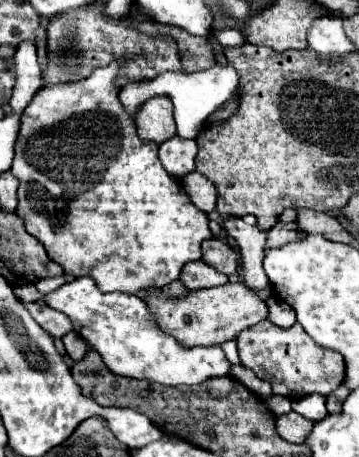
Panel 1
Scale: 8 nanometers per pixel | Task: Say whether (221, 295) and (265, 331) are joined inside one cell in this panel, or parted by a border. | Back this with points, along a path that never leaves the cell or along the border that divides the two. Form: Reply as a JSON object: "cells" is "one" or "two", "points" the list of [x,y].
{"cells":"two","points":[[235,340],[242,330],[268,319]]}

